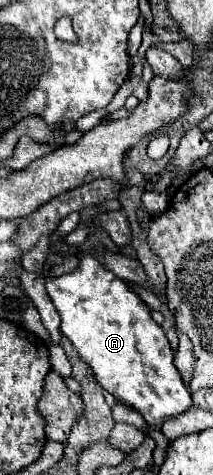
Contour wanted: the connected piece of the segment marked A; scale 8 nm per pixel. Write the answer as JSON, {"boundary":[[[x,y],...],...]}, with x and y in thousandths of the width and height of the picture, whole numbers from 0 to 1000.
{"boundary":[[[385,537],[366,566],[338,575],[216,583],[216,608],[291,667],[282,697],[338,718],[366,747],[441,777],[451,802],[516,832],[535,832],[554,848],[638,861],[714,899],[751,899],[779,882],[901,861],[901,827],[808,764],[817,739],[798,735],[761,688],[704,667],[704,651],[676,642],[676,634],[573,587],[498,571],[460,537]]]}

